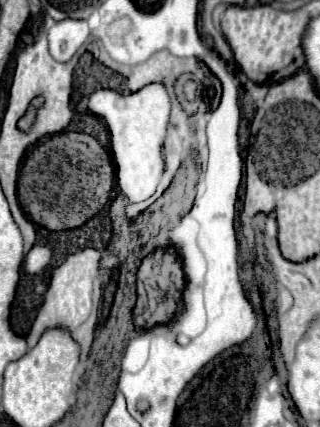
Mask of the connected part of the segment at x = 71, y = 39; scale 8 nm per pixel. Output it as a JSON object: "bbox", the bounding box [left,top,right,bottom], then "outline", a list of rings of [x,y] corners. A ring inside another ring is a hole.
{"bbox":[49,19,91,61],"outline":[[[65,19],[55,23],[49,29],[49,51],[57,61],[71,61],[75,53],[85,45],[89,39],[91,29],[87,21],[81,19]]]}

